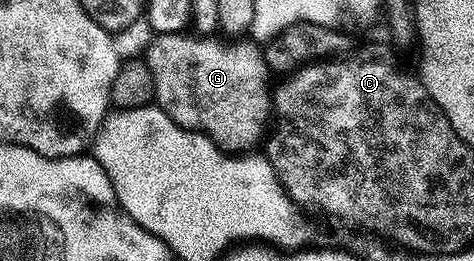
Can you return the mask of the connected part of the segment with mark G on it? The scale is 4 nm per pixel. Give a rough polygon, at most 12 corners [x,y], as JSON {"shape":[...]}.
{"shape":[[159,34],[154,103],[243,154],[268,135],[266,55],[243,38]]}

